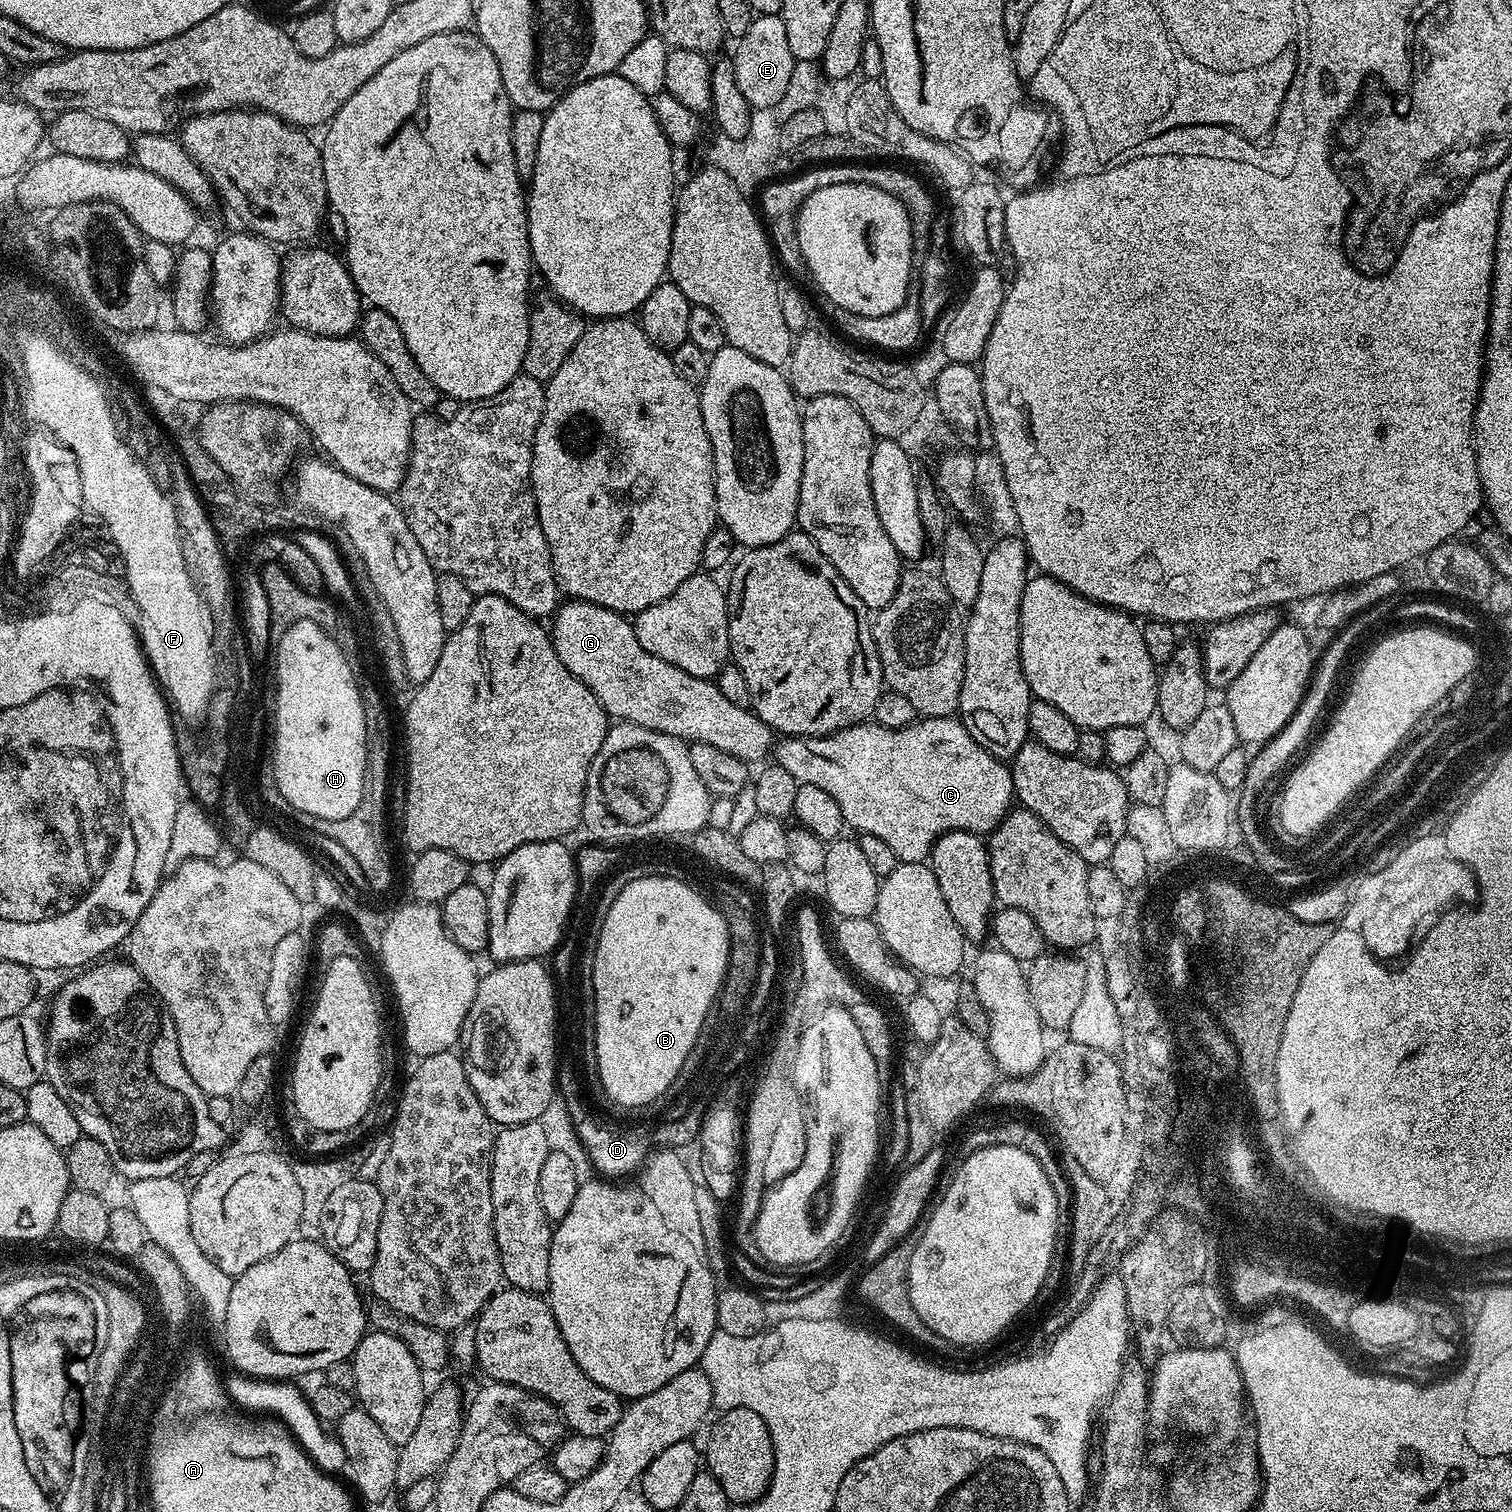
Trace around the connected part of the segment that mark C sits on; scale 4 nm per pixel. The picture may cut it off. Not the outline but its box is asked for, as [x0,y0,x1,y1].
[774,716,1014,864]

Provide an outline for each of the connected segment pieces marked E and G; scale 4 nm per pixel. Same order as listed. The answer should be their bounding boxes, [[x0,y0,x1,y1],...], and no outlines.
[[734,15,797,109],[550,599,774,762]]

